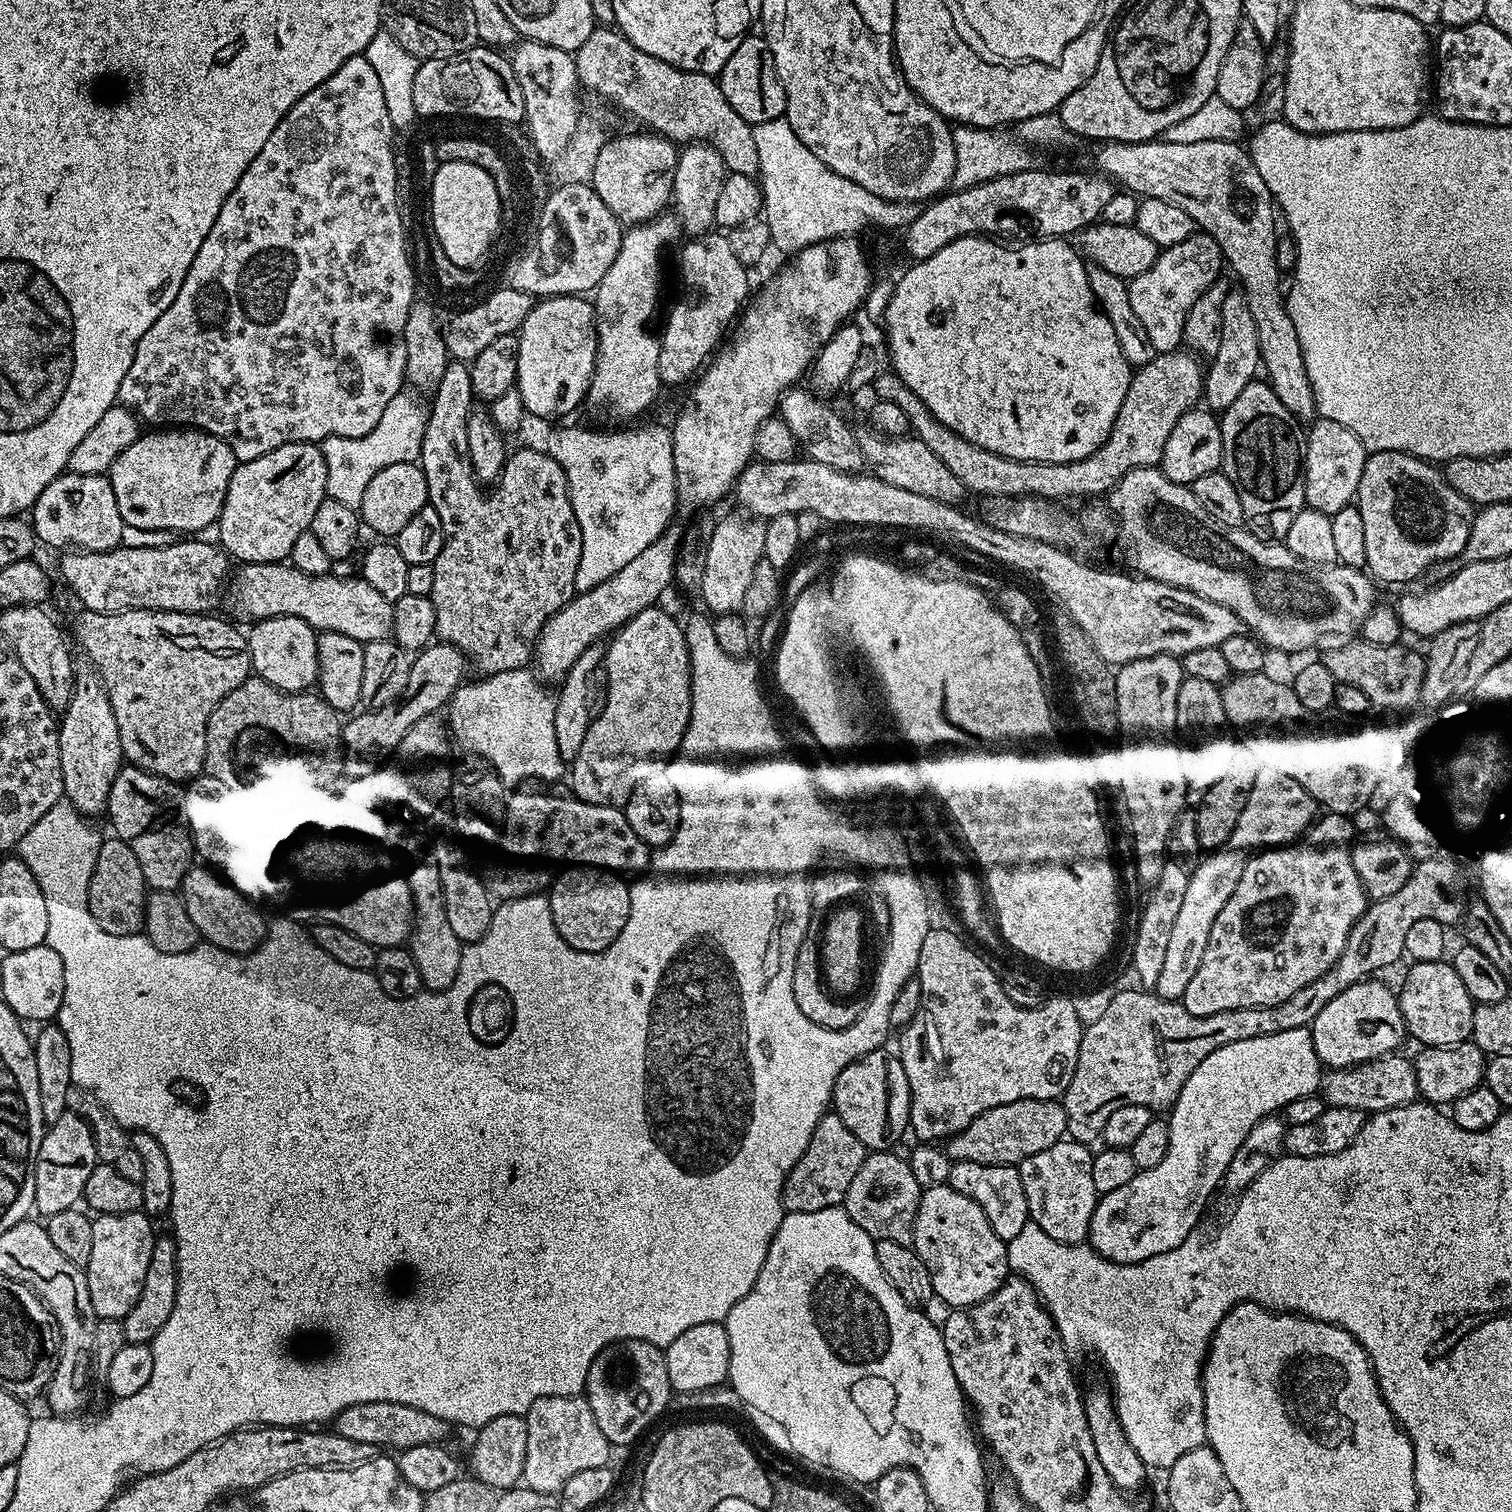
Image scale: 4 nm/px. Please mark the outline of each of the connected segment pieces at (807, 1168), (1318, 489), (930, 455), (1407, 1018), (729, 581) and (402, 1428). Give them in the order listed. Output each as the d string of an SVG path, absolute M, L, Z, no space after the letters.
M834 1114L823 1116L818 1126L814 1126L810 1146L806 1146L802 1158L798 1158L784 1180L782 1202L785 1213L813 1212L843 1205L850 1190L850 1182L854 1182L854 1174L858 1174L865 1155L864 1144L858 1142L854 1134L850 1134L850 1129L846 1127L846 1122L842 1122L842 1118Z
M1320 418L1312 426L1312 429L1310 427L1307 429L1304 445L1304 503L1307 507L1331 517L1338 514L1338 510L1342 510L1355 501L1358 482L1362 482L1362 470L1369 453L1365 452L1359 438L1338 422Z
M871 426L859 429L856 432L856 441L871 475L878 477L882 482L890 482L890 486L898 486L898 490L910 490L913 494L926 494L926 498L954 505L959 505L960 499L966 496L962 482L954 478L954 473L941 462L938 454L930 450L930 446L926 446L926 442L908 434L883 436Z
M1444 960L1413 963L1404 976L1404 985L1398 988L1398 999L1407 1035L1421 1040L1429 1048L1450 1048L1463 1044L1472 1035L1474 1001L1466 994L1462 978Z
M728 516L717 519L713 536L709 539L706 552L706 570L698 589L698 596L704 599L704 604L712 614L736 614L743 609L743 598L747 587L754 578L755 567L764 559L764 543L766 530L764 524L756 518L735 520Z
M362 1402L348 1406L337 1414L334 1431L342 1434L342 1438L366 1442L377 1450L403 1450L427 1444L444 1444L450 1425L434 1414L426 1414L426 1410L418 1410L418 1406L402 1406L402 1402Z

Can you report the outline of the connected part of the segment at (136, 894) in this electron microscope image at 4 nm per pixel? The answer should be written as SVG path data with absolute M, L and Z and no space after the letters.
M115 836L105 837L99 846L91 872L90 886L87 888L87 908L106 934L115 937L137 935L144 924L144 904L147 900L148 887L142 878L142 868L134 850Z

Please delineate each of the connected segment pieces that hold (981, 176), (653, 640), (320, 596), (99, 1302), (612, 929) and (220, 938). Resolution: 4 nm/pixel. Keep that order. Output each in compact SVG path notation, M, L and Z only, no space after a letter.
M1047 112L1034 118L1026 118L1018 123L1005 127L1003 130L991 128L969 128L956 126L952 129L954 138L954 178L953 189L959 190L978 186L982 182L990 182L1006 174L1018 174L1033 167L1039 152L1052 152L1055 148L1068 148L1074 143L1070 130L1060 120L1059 115Z
M660 606L642 610L623 626L616 628L612 637L613 640L606 644L603 663L604 672L608 675L606 706L602 714L594 718L590 730L586 730L586 739L578 749L578 758L570 762L570 792L582 802L618 808L626 803L630 794L634 794L634 786L638 786L638 782L642 782L646 774L677 755L686 734L686 726L690 722L692 668L681 621L678 622L670 613L663 612Z
M281 562L279 564L246 564L239 569L241 572L232 580L232 608L240 616L249 616L249 621L265 620L275 616L297 616L302 618L321 632L338 632L354 638L360 644L369 644L375 640L386 640L392 636L392 627L394 626L393 601L382 598L370 582L363 578L352 576L332 576L325 574L315 576L302 570L292 567L291 563Z
M143 1211L130 1214L97 1215L93 1219L94 1247L86 1269L90 1302L101 1320L123 1320L142 1294L146 1269L150 1267L150 1250L154 1239L153 1221Z
M580 866L575 870L564 870L555 877L548 901L554 914L554 926L558 934L574 950L601 952L622 934L622 926L630 918L632 893L629 885L623 884L619 875L597 870L591 866Z
M189 867L178 889L178 895L186 906L186 914L190 914L190 922L194 922L197 933L207 943L227 952L255 952L266 931L266 919L256 909L257 905L238 894L238 890L234 890L234 886L223 875L217 874L211 867L196 867Z

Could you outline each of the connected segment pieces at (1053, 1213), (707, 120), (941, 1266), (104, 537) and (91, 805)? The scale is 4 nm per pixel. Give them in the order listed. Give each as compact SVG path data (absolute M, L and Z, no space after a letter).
M1065 1138L1050 1146L1050 1150L1026 1158L1018 1166L1031 1223L1042 1226L1050 1238L1063 1244L1083 1244L1088 1239L1088 1227L1098 1199L1094 1178L1090 1178L1093 1155L1089 1145Z
M595 27L574 54L577 81L646 123L655 133L676 144L708 143L720 154L725 169L737 176L755 177L759 171L753 125L735 113L719 81L701 72L682 71L638 50L618 30Z
M948 1183L934 1186L921 1191L918 1210L912 1227L911 1247L916 1249L918 1258L930 1270L930 1282L935 1299L948 1304L949 1309L969 1308L994 1294L1009 1279L1008 1245L1005 1240L998 1238L994 1230L990 1230L990 1222L986 1222L986 1214L982 1214L982 1206L966 1194L958 1194Z
M69 471L55 476L50 486L38 494L30 509L30 523L41 545L86 552L105 552L121 547L122 530L126 526L122 514L118 514L118 502L107 475Z
M77 671L72 682L72 697L58 720L63 799L73 804L85 818L103 817L108 806L110 786L120 772L124 751L118 738L118 722L110 710L104 681L95 671Z

